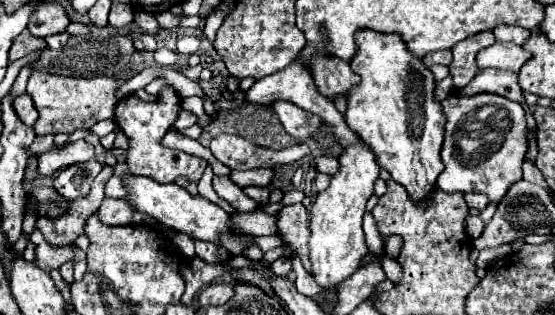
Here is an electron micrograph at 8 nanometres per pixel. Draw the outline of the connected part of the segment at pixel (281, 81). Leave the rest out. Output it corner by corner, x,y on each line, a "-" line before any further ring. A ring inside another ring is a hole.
298,57
294,63
290,63
284,71
276,71
260,81
256,81
248,91
246,91
246,101
250,103
256,103
256,105
272,105
276,101
288,101
288,103
294,103
298,105
300,109
308,111
308,113
314,113
314,115
320,115
324,119
324,123
328,125
328,129
340,139
340,145
346,147
350,143
362,143
356,139
356,135
352,135
352,131
348,131
348,125
344,121
344,115
336,111
334,103
330,99
324,99
324,95
320,95
316,91
316,83
314,83
314,77
310,75
310,71
306,71
302,59

